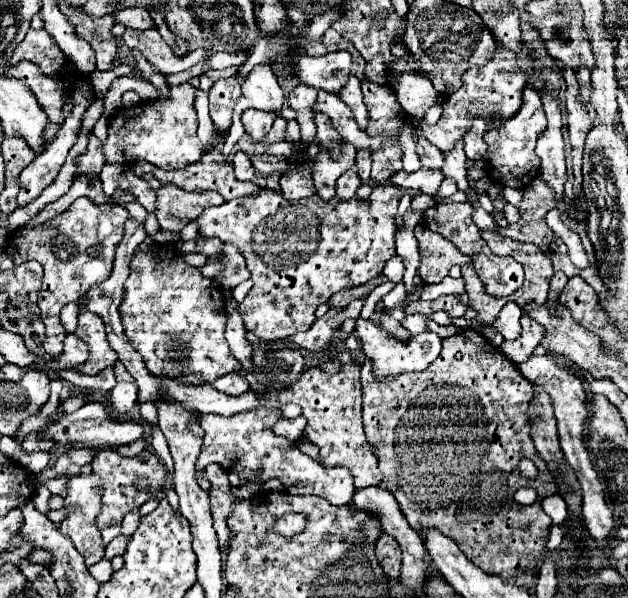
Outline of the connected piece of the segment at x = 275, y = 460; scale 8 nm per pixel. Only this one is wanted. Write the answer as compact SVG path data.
M265 405L241 411L231 417L201 415L199 423L205 429L205 439L201 455L197 459L197 471L205 469L205 465L209 463L219 463L227 471L232 469L241 480L253 479L255 471L261 471L259 479L279 479L285 491L291 495L317 495L337 507L353 505L353 495L357 491L353 485L353 473L345 467L323 467L309 455L301 453L295 443L273 435L271 427L279 419L279 409Z

